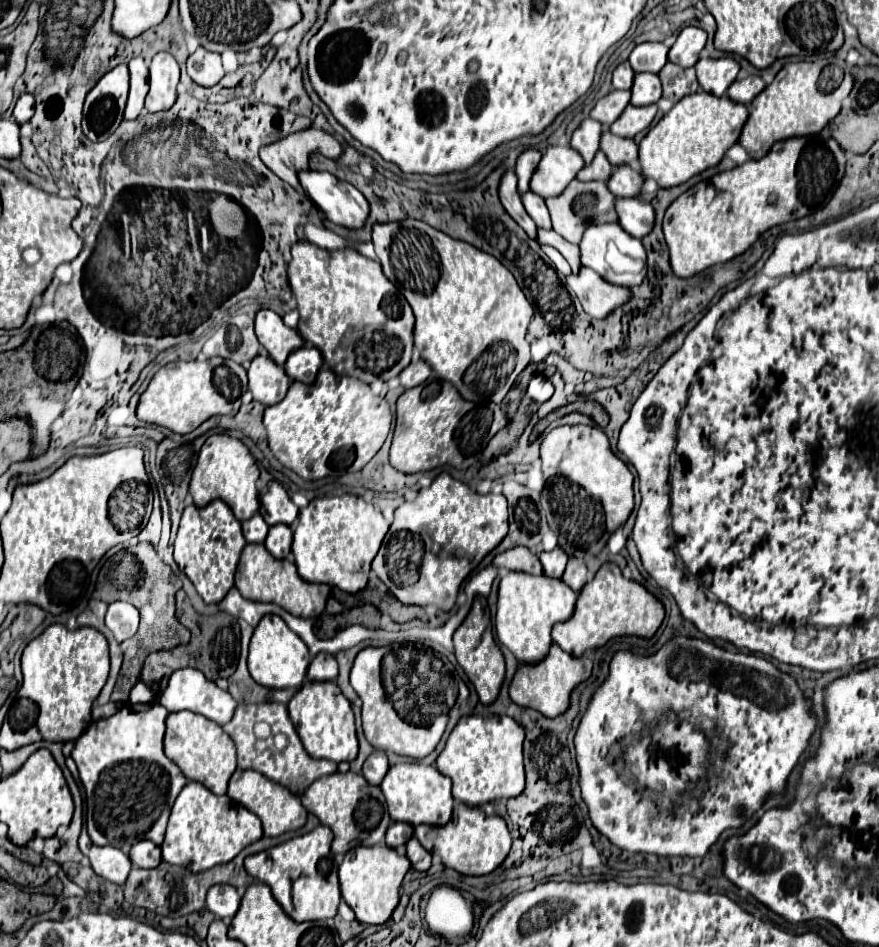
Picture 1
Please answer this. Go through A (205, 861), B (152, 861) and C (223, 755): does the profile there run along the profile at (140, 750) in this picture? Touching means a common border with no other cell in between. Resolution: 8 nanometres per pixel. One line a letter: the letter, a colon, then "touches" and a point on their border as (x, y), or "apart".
A: touches (170, 812)
B: touches (142, 840)
C: touches (166, 754)

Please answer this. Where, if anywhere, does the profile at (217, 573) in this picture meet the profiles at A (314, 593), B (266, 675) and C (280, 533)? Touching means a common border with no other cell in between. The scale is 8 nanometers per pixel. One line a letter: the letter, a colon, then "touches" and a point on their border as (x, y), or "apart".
A: touches (237, 564)
B: apart
C: apart

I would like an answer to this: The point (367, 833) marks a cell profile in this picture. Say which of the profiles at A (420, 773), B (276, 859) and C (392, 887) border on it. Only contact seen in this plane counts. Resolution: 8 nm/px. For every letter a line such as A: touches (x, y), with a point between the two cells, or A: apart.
A: touches (386, 803)
B: touches (332, 838)
C: touches (360, 845)

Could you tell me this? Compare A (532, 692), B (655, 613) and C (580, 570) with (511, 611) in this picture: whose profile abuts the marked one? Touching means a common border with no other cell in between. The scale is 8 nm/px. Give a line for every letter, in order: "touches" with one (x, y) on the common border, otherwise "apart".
A: touches (538, 661)
B: touches (565, 619)
C: touches (568, 585)

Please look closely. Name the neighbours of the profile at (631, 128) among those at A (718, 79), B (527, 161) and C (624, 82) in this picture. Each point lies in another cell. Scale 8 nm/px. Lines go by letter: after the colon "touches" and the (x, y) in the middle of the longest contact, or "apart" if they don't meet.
A: apart
B: apart
C: apart

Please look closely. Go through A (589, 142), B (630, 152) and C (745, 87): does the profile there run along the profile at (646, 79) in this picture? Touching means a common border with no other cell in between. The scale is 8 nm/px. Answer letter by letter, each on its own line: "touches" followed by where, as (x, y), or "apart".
A: apart
B: apart
C: apart

